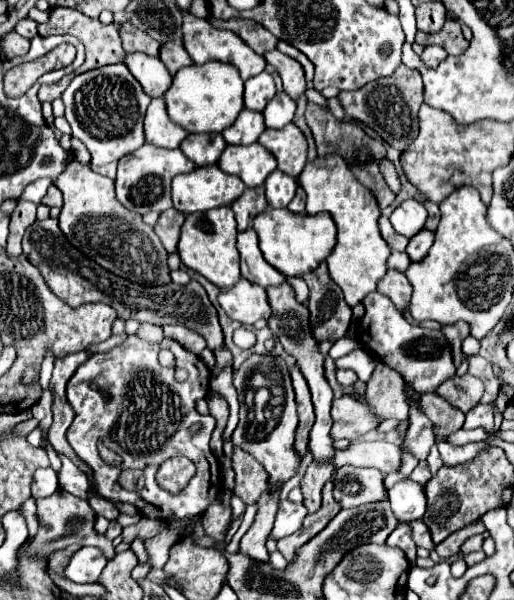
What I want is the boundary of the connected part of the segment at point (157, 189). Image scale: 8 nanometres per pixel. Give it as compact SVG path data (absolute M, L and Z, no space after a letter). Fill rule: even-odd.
M143 144L139 150L133 154L127 154L119 160L117 168L117 180L115 180L115 192L117 200L131 212L145 214L149 210L155 212L165 212L167 208L173 206L171 202L171 180L177 174L193 170L195 164L183 156L181 150L167 150L151 144Z

